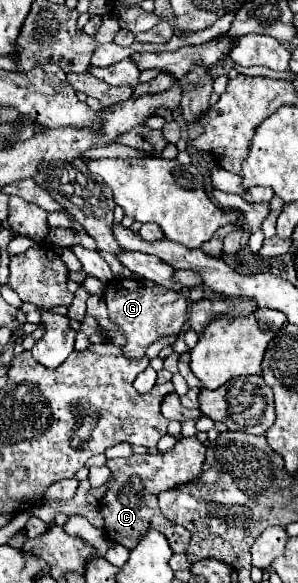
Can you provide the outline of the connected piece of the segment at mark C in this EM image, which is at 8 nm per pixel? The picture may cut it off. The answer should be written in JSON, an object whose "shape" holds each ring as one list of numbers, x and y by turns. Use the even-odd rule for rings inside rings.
{"shape":[[183,437,173,449,157,455,131,455,127,459,109,459,107,467,113,471,113,481,105,497,101,499,101,513,105,519,105,533,109,541,127,549,135,549,149,529,163,533,173,553,185,553,191,543,191,533,173,521,169,521,157,503,157,495,165,489,173,489,199,479,205,463,205,445,197,437]]}

